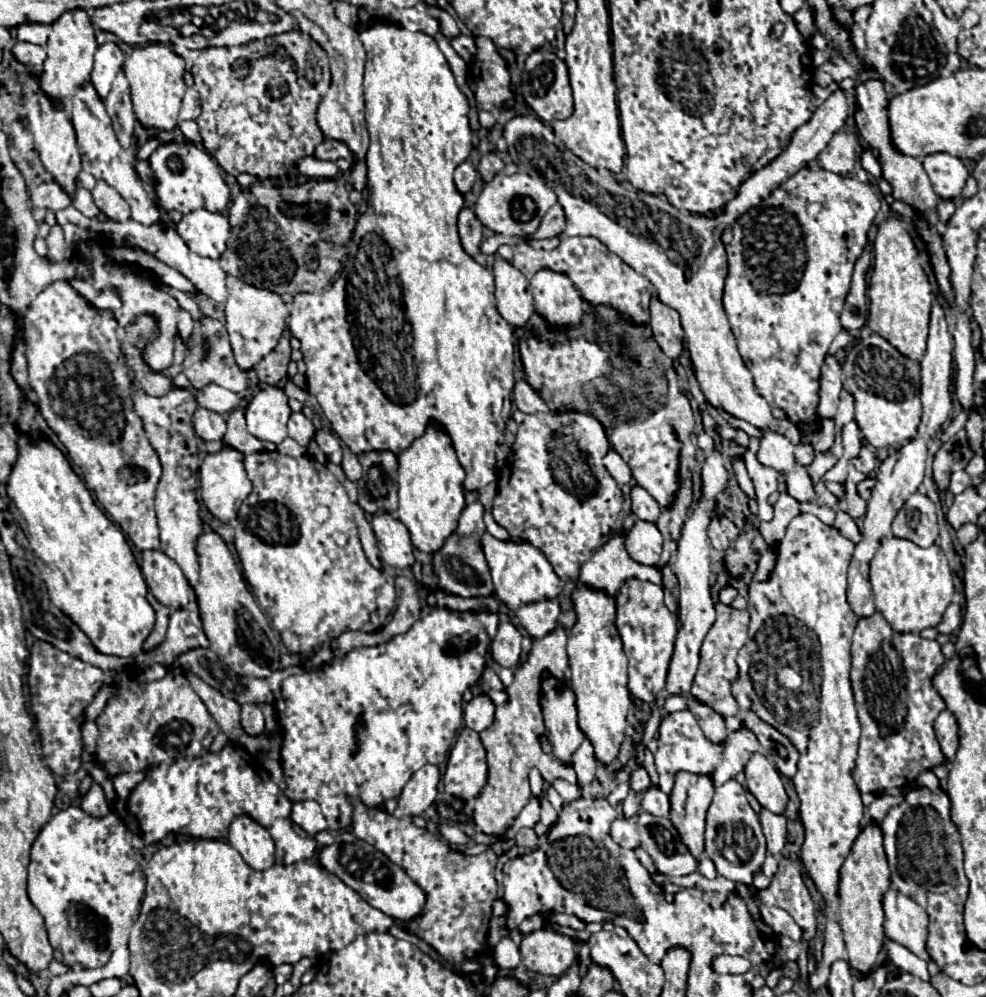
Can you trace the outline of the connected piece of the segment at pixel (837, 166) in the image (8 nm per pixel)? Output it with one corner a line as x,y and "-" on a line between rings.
837,132
831,140
831,144
825,148
825,152
819,154
819,164
821,168
825,170
831,170
831,172
847,172
853,168
855,164
855,158
857,158
857,146
859,146
859,140
855,134
849,134
849,132

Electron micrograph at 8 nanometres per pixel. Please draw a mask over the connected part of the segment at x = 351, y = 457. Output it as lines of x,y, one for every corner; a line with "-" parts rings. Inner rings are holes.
345,450
345,454
343,454
341,468
345,470
345,474
347,474
349,480
359,480
361,478
361,466
357,462
357,456
353,452
349,452
349,450

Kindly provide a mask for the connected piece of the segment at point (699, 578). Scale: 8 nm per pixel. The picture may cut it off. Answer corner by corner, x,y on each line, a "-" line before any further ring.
699,504
693,510
691,520
685,524
685,528
681,532
679,558
671,566
677,576
677,588
679,588
679,612
677,614
679,614
679,620
683,622
683,626
681,626
677,640
675,640
675,654
669,664
669,672
667,672
665,696
673,696
673,694
683,696
683,698
689,696
693,676
699,668
701,642
715,622
715,608
713,608
713,600
709,594
709,580
707,580
711,576
711,540
705,532
707,526
709,526
707,510
703,508
703,504

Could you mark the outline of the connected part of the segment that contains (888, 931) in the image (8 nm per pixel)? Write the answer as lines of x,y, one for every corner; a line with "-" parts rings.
891,890
883,898
885,924
883,932
887,940
893,940
909,948
917,956
925,956
927,950
927,916
907,896

